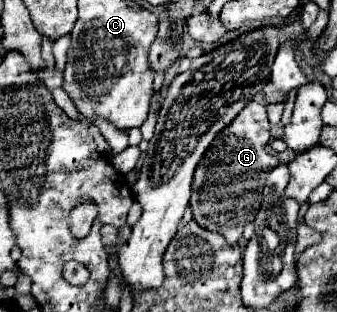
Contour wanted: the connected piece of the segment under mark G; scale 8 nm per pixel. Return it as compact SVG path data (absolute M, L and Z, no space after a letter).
M253 101L239 113L239 117L235 117L231 127L225 127L223 133L219 133L219 139L211 143L207 155L203 155L199 167L195 169L191 187L193 219L203 229L223 235L227 243L237 243L243 227L255 219L265 177L279 165L279 159L267 151L269 139L267 109L263 103Z

